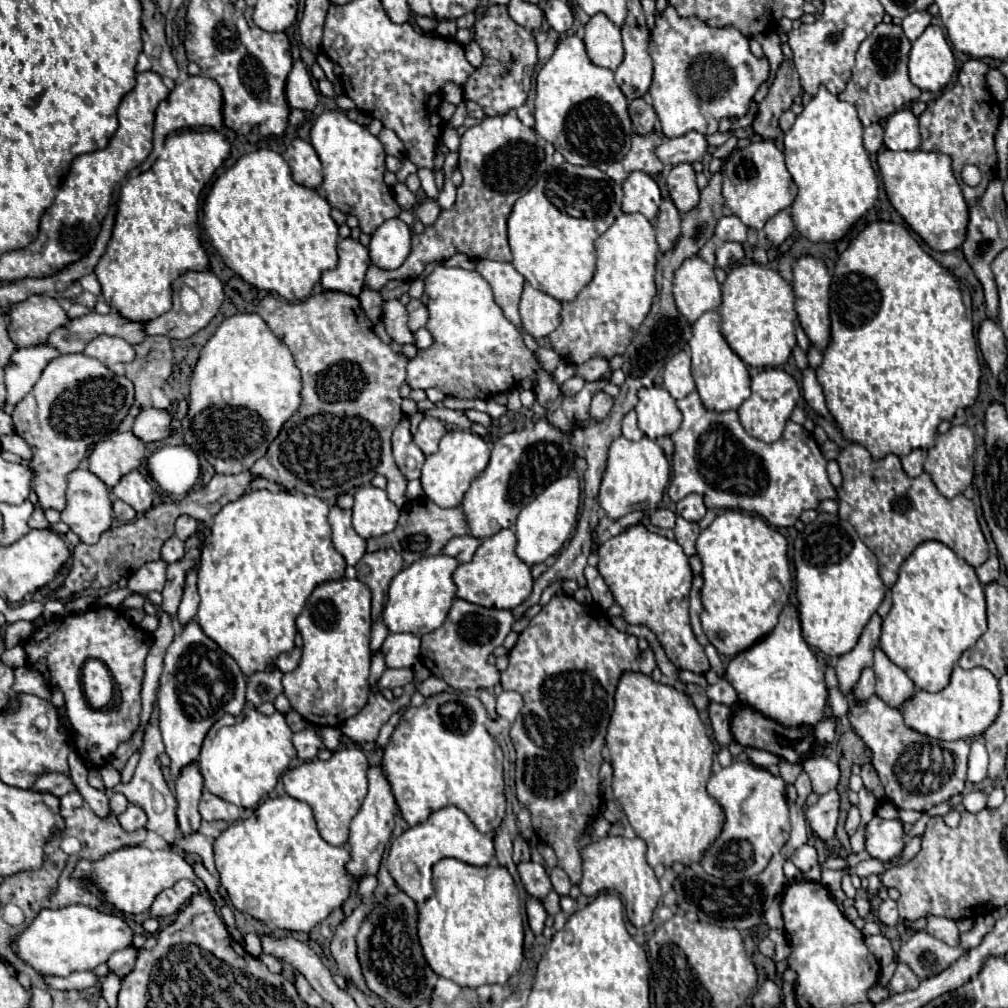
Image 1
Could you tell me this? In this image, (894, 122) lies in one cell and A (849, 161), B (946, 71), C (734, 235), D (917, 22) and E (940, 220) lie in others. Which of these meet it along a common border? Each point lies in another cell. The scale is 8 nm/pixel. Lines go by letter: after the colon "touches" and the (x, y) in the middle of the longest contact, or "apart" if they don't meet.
A: apart
B: apart
C: apart
D: apart
E: touches (900, 150)

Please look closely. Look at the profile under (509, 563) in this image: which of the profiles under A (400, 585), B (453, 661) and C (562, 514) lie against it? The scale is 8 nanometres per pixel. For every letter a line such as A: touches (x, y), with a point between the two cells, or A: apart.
A: touches (454, 581)
B: touches (483, 605)
C: touches (515, 550)

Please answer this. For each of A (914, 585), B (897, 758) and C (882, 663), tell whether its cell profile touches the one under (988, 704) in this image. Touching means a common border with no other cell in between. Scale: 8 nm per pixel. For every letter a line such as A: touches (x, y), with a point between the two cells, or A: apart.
A: touches (940, 689)
B: touches (929, 735)
C: touches (910, 699)

